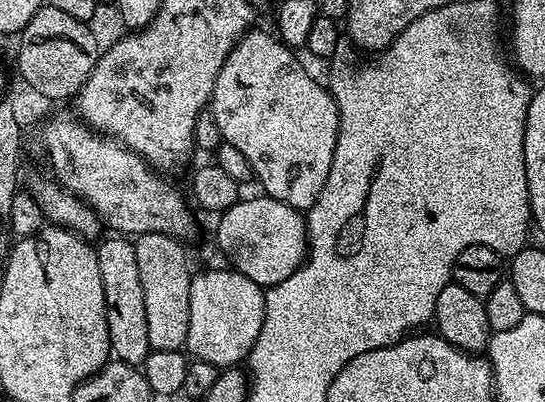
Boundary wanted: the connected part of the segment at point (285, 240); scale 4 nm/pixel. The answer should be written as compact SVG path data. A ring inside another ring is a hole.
M259 196L240 199L221 212L216 223L222 227L222 235L246 235L246 259L299 259L303 262L308 250L305 216L270 196Z

